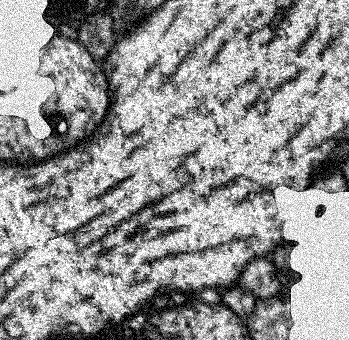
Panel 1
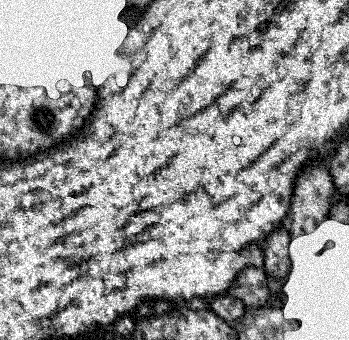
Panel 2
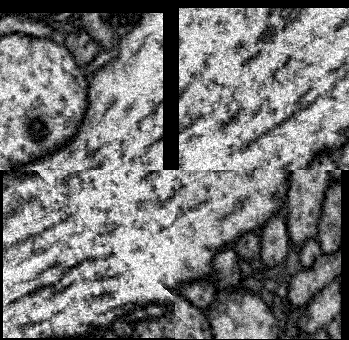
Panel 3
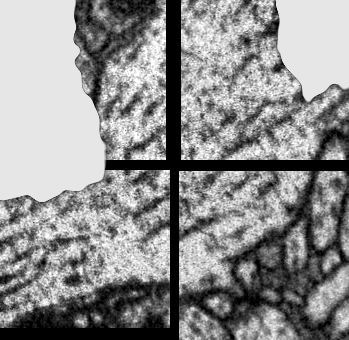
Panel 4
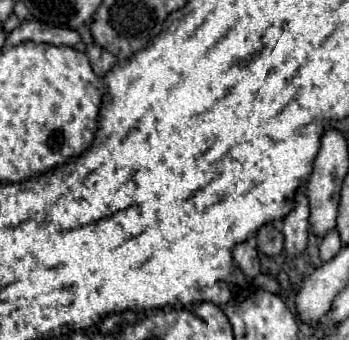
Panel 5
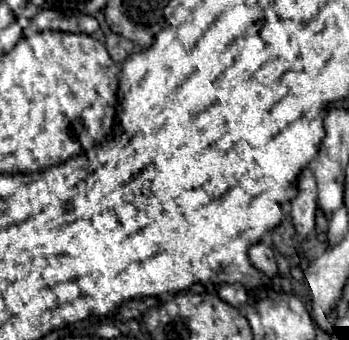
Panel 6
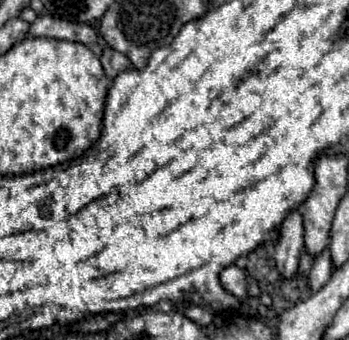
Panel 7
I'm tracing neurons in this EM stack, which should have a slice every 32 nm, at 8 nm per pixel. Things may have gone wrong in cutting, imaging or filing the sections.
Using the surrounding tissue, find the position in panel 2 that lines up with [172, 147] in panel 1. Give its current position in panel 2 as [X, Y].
[159, 144]

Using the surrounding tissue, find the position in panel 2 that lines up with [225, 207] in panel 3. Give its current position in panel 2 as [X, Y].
[229, 214]

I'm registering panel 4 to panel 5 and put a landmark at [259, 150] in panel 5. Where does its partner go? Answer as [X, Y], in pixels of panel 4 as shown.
[262, 149]

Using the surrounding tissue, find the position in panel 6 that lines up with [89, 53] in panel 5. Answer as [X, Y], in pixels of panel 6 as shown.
[106, 39]

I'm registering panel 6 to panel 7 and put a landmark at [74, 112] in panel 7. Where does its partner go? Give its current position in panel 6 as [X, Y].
[86, 104]

